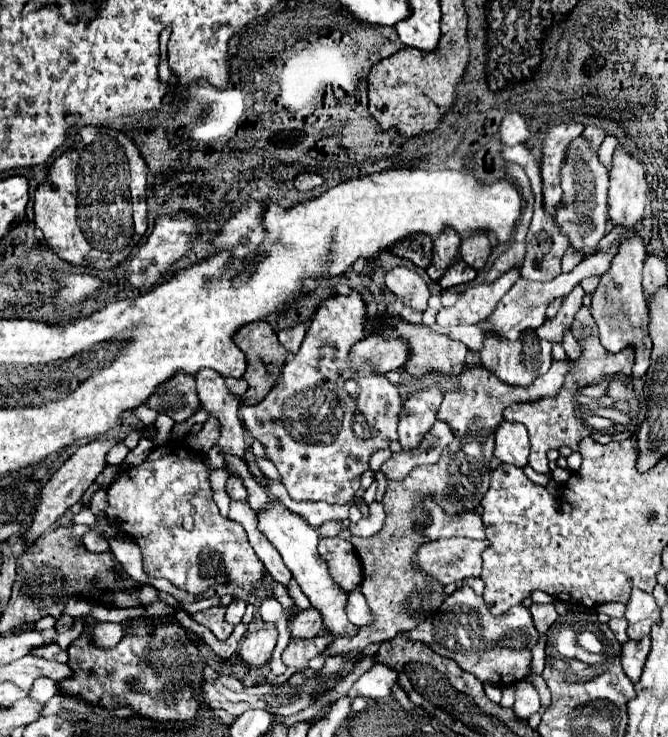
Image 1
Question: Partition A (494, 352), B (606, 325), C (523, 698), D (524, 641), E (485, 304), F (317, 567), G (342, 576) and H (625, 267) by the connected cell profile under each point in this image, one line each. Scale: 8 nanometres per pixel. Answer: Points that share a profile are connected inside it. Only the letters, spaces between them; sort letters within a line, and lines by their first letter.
A
B H
C
D
E
F
G

